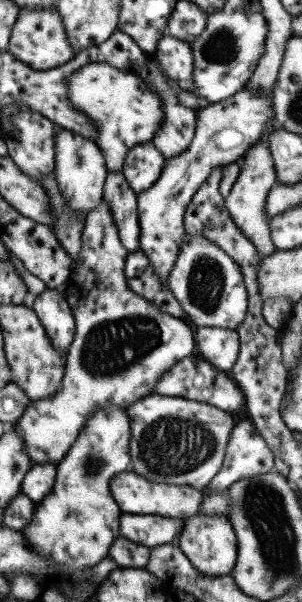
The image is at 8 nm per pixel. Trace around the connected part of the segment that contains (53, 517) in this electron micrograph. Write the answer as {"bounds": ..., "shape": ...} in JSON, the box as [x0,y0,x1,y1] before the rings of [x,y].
{"bounds":[22,406,130,574],"shape":[[[100,406],[88,416],[84,428],[66,456],[57,463],[57,474],[52,491],[35,503],[34,514],[28,526],[22,529],[28,546],[38,555],[50,559],[60,569],[72,574],[75,569],[93,568],[108,557],[110,545],[121,536],[120,519],[123,511],[110,491],[110,481],[118,473],[130,471],[130,416],[125,407]]]}

